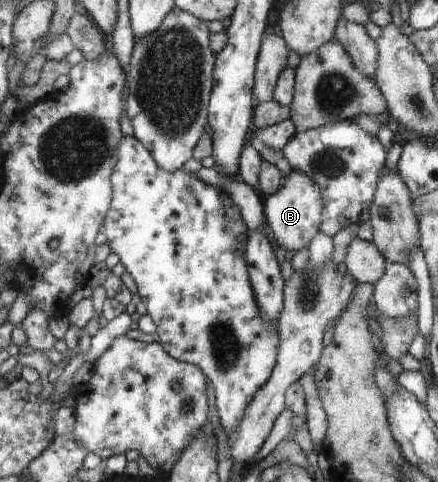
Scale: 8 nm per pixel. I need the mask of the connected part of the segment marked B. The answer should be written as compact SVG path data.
M292 169L288 177L283 178L280 189L262 200L263 212L269 227L269 234L274 246L280 244L291 257L295 252L304 249L320 231L323 213L323 191L311 177Z

